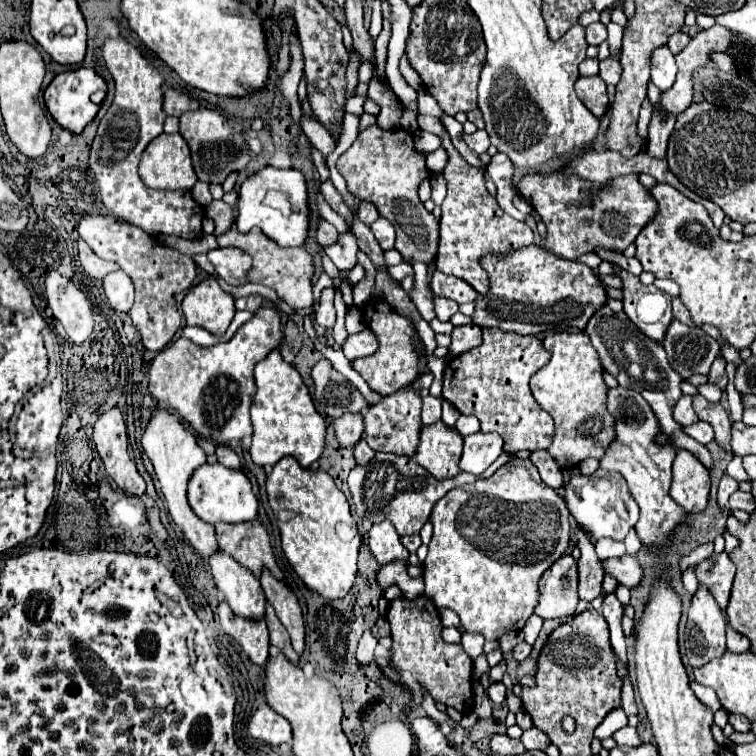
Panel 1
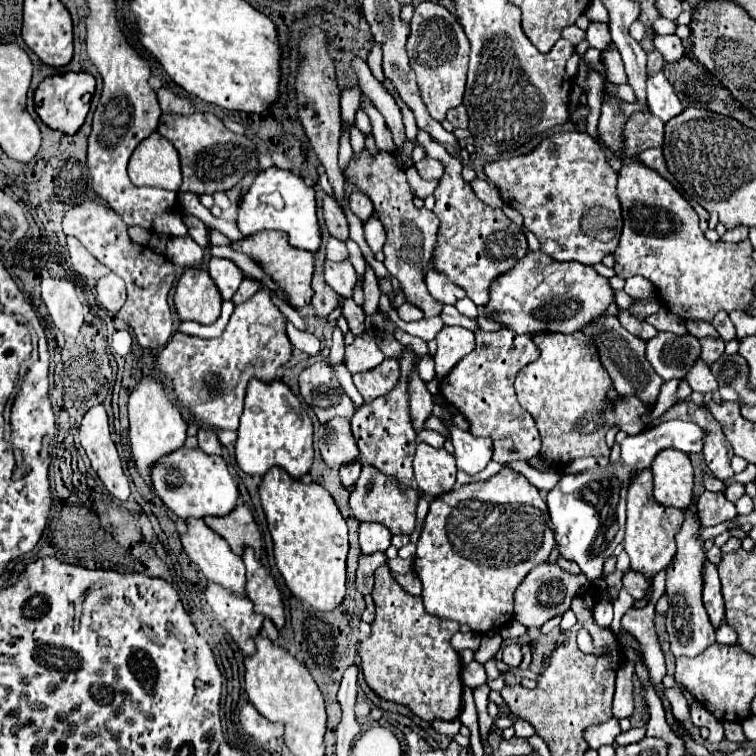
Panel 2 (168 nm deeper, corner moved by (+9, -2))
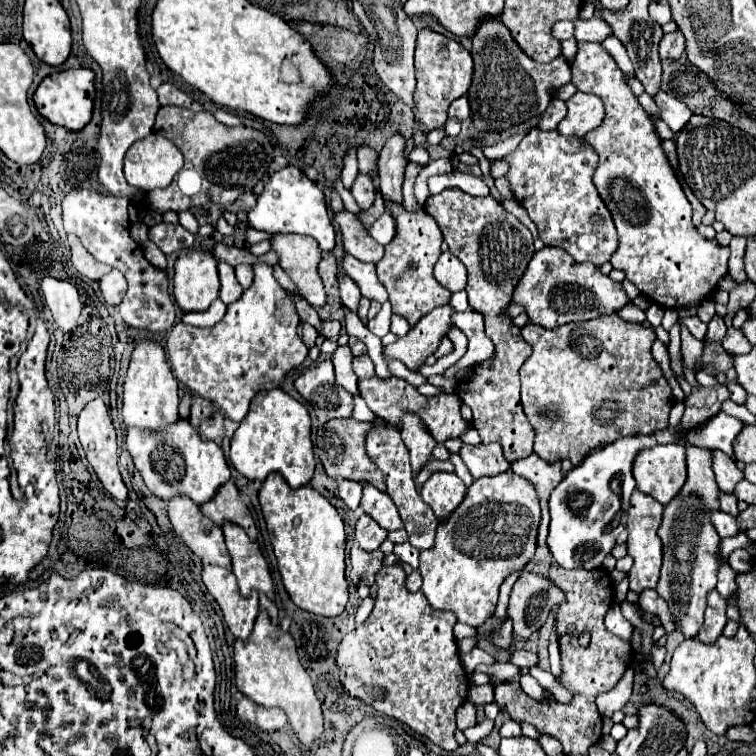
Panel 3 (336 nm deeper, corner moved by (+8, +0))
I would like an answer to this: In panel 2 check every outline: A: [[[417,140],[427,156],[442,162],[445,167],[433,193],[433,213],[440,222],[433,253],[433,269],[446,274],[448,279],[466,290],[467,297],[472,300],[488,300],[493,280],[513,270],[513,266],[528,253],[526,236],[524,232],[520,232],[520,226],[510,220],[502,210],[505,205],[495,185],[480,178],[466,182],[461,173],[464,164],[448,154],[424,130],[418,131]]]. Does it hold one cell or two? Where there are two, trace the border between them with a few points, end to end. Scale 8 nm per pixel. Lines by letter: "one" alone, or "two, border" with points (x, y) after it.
A: two, border (469, 183), (471, 190), (480, 199), (493, 207), (501, 209)

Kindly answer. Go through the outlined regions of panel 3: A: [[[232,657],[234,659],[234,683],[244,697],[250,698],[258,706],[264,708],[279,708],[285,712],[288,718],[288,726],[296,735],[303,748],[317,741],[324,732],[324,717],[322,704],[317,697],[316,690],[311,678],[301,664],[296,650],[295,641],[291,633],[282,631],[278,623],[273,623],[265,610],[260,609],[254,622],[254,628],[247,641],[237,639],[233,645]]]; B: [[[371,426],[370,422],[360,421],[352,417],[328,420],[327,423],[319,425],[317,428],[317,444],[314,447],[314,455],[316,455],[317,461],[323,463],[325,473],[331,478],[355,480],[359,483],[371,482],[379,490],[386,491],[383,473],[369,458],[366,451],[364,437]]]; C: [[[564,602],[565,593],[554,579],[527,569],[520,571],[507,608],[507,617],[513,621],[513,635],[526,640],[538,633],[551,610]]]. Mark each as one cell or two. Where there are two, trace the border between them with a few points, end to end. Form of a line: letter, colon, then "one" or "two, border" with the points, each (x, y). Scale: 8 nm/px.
A: one
B: one
C: one

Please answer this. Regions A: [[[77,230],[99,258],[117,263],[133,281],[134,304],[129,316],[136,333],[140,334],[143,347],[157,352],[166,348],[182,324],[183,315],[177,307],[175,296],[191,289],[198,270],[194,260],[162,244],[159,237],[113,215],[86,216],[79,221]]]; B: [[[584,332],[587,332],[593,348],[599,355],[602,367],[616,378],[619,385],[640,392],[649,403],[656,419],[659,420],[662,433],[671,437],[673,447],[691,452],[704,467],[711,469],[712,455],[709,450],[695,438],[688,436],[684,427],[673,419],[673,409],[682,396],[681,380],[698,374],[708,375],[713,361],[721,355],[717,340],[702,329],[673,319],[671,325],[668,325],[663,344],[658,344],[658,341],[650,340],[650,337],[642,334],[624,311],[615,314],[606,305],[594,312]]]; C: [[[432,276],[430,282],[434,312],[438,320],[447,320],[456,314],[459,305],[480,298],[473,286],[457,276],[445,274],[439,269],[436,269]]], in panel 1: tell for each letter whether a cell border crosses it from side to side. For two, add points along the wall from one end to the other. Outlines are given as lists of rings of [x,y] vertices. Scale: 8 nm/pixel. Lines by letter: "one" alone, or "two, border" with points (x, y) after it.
A: one
B: two, border (662, 344), (668, 364), (681, 379)
C: two, border (433, 295), (441, 295), (452, 299), (458, 305)

